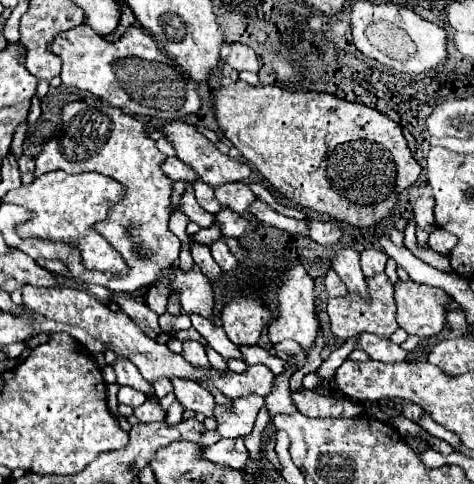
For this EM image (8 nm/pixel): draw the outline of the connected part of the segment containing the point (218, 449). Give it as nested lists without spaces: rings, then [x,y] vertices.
[[[223,438],[219,440],[219,444],[213,444],[209,448],[203,450],[203,458],[213,462],[213,464],[221,464],[225,468],[243,468],[243,460],[247,460],[249,452],[243,444],[243,438],[235,438],[235,440],[229,440],[229,438]]]

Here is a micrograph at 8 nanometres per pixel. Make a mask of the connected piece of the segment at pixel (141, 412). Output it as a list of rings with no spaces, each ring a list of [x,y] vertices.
[[[147,400],[143,406],[135,408],[135,416],[139,422],[161,422],[161,420],[165,420],[165,414],[167,412],[155,400]]]

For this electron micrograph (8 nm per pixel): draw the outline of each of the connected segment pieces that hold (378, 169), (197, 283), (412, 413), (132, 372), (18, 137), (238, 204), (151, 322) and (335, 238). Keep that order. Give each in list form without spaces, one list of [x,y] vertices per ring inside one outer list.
[[[241,80],[225,82],[215,90],[213,106],[221,132],[235,144],[243,158],[253,164],[275,190],[303,208],[325,212],[339,222],[371,226],[393,210],[399,192],[419,178],[419,164],[413,158],[399,124],[379,110],[353,104],[331,94],[287,92],[277,86],[249,86]]]
[[[177,268],[175,278],[169,282],[169,294],[179,292],[179,306],[183,314],[201,314],[213,318],[213,288],[199,270],[181,270]]]
[[[407,400],[403,402],[403,416],[405,416],[405,418],[417,422],[423,414],[425,414],[425,412],[419,408],[419,404],[411,404],[411,402],[407,402]]]
[[[117,360],[113,368],[115,368],[115,374],[117,374],[117,384],[119,386],[131,386],[131,388],[143,392],[145,396],[155,394],[153,386],[147,380],[143,380],[143,376],[135,368],[135,364],[131,364],[129,360]]]
[[[28,121],[20,124],[14,133],[14,138],[11,145],[11,151],[17,160],[23,155],[23,144],[25,142],[26,134],[28,128]]]
[[[231,182],[231,184],[221,184],[215,188],[215,198],[225,204],[227,208],[231,208],[237,214],[243,214],[245,218],[249,218],[249,204],[255,200],[255,194],[251,192],[251,188],[245,182]]]
[[[113,296],[111,298],[113,302],[117,302],[119,304],[119,308],[141,328],[141,330],[145,330],[145,328],[151,328],[151,330],[155,330],[155,332],[159,332],[159,334],[163,334],[161,332],[161,328],[159,328],[159,324],[157,324],[157,314],[155,312],[151,312],[145,304],[141,304],[141,302],[135,302],[135,300],[131,300],[131,298],[127,298],[127,296]]]
[[[309,220],[307,230],[309,230],[309,238],[325,248],[331,248],[333,244],[337,244],[343,234],[337,222],[321,222],[321,220]]]

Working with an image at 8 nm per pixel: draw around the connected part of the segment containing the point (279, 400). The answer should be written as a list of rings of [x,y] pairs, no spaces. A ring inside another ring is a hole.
[[[291,360],[289,362],[289,368],[281,374],[281,376],[275,376],[275,384],[273,384],[273,390],[271,394],[265,398],[265,406],[269,408],[269,414],[275,416],[275,414],[281,414],[281,412],[293,412],[295,406],[291,402],[291,388],[289,388],[289,378],[293,376],[293,372],[297,372],[301,366]]]

